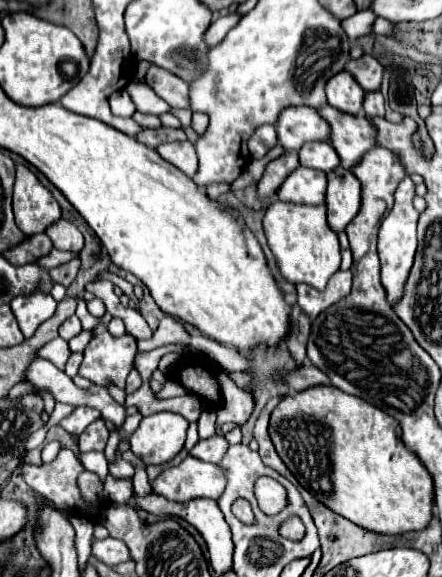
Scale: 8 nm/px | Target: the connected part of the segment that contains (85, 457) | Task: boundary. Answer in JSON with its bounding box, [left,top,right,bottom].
[79,452,109,480]

